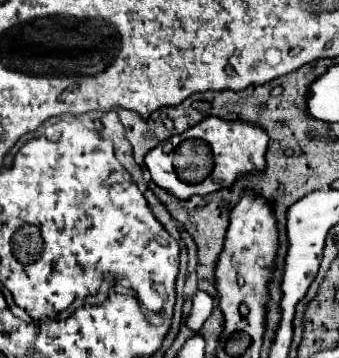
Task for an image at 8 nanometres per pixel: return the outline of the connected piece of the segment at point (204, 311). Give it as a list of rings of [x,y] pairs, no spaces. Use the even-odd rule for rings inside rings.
[[[196,292],[194,298],[192,298],[192,310],[190,310],[190,316],[188,316],[188,320],[192,320],[192,324],[188,324],[188,326],[198,328],[198,324],[194,324],[194,320],[196,322],[206,320],[210,316],[212,308],[214,308],[214,300],[204,292]]]

